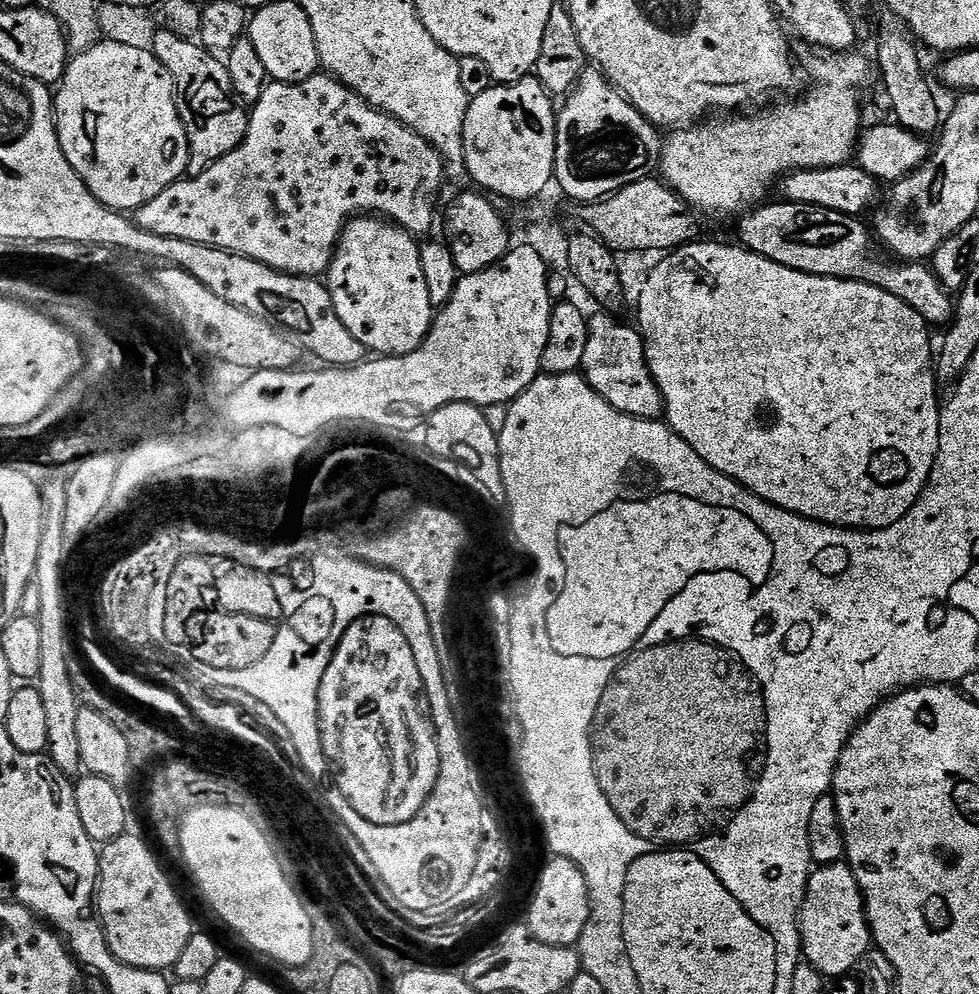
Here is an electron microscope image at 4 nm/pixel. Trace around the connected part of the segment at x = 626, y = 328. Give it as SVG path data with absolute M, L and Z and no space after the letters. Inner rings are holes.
M592 316L588 322L586 354L582 375L592 389L614 410L643 420L657 419L664 410L664 396L648 368L644 338L635 327L623 324L612 316Z

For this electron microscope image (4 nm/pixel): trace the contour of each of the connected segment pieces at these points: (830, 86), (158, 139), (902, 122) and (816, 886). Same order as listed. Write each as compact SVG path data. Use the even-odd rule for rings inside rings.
M849 50L847 52L824 52L816 54L812 60L812 80L816 85L809 90L808 96L804 96L801 100L796 100L793 104L780 104L777 108L769 107L767 110L760 110L757 116L748 116L752 114L732 114L727 118L708 118L703 122L697 122L687 128L682 128L671 133L672 136L663 141L660 150L660 162L658 165L659 175L662 177L668 187L674 189L687 204L692 205L693 209L699 210L701 213L709 212L712 216L733 216L739 217L741 214L747 213L749 210L755 209L757 206L763 205L769 199L768 191L772 188L772 183L776 179L787 177L791 173L795 173L801 169L816 168L833 168L839 164L849 163L853 159L854 153L858 147L858 141L862 136L862 127L860 128L860 92L856 88L864 88L868 84L868 79L874 76L874 68L864 56L859 56L859 51Z
M101 39L99 44L88 48L85 52L77 52L69 59L68 68L64 71L64 78L58 85L58 91L54 96L54 111L56 114L56 126L60 134L60 145L66 154L66 162L84 179L84 184L108 208L115 208L117 212L125 214L135 213L137 208L158 198L162 190L166 190L171 184L176 183L185 175L184 172L190 165L190 149L188 146L188 132L184 129L182 118L178 114L176 105L176 80L172 71L160 61L155 51L138 49L137 47L124 46L120 42Z
M888 18L888 21L881 26L880 41L876 44L877 61L875 60L875 63L878 65L878 76L884 79L884 92L888 95L888 100L892 103L893 110L896 111L896 116L894 116L895 123L906 129L907 132L915 132L918 136L928 138L931 137L932 131L935 133L941 127L942 115L940 116L940 104L936 101L936 96L932 93L932 88L928 85L928 80L924 77L923 70L920 69L919 51L921 52L921 49L918 47L917 41L903 23Z
M847 863L825 864L817 867L808 877L808 895L800 908L800 946L802 956L807 963L813 964L825 978L844 978L848 971L873 947L872 929L868 915L864 912L864 896L856 881L856 875Z

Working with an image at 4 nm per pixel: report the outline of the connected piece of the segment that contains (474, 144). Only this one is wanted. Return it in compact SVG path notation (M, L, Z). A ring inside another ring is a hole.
M525 78L516 84L496 84L490 90L471 97L464 123L464 165L468 168L470 180L477 184L473 184L477 189L483 190L493 197L505 196L508 200L528 200L531 196L539 197L548 184L553 182L556 170L556 118L558 112L555 107L552 109L552 104L554 104L553 97L549 96L547 90L535 78Z

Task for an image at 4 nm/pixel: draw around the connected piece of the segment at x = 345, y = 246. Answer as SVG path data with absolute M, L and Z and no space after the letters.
M361 214L349 219L340 234L340 243L336 245L332 265L326 273L326 287L338 318L369 353L405 356L418 350L418 346L432 328L434 305L426 274L422 270L420 249L421 245L412 233L372 214Z

